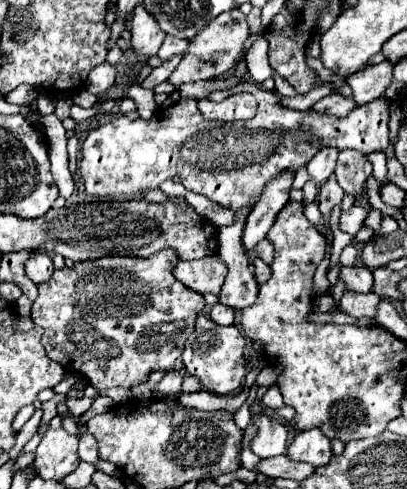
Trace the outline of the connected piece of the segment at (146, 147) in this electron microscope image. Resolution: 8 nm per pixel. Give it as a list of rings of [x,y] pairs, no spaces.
[[[240,82],[234,88],[214,92],[208,98],[220,100],[236,92],[250,92],[256,98],[258,112],[254,118],[236,120],[236,122],[204,120],[204,116],[196,106],[196,100],[182,98],[170,108],[158,108],[160,112],[154,112],[150,120],[136,118],[130,122],[128,116],[118,116],[112,122],[92,130],[88,138],[82,142],[82,160],[80,160],[80,176],[84,180],[86,194],[98,196],[102,200],[132,200],[132,198],[142,198],[144,192],[158,188],[160,182],[178,176],[188,190],[204,194],[208,200],[238,212],[242,208],[254,208],[256,202],[260,200],[264,186],[270,180],[274,180],[286,170],[296,172],[298,168],[306,166],[322,148],[338,148],[338,150],[352,148],[362,154],[372,154],[372,152],[384,152],[390,146],[388,138],[390,104],[384,98],[362,104],[344,118],[318,114],[314,110],[300,112],[284,108],[274,92],[268,92],[252,82]]]

